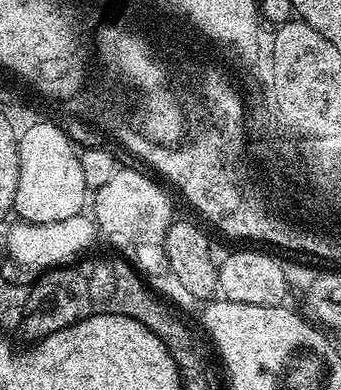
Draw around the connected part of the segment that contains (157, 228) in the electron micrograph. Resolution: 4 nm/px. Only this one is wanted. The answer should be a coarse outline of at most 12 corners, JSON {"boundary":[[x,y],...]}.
{"boundary":[[138,170],[92,194],[95,227],[143,275],[166,274],[176,214]]}

